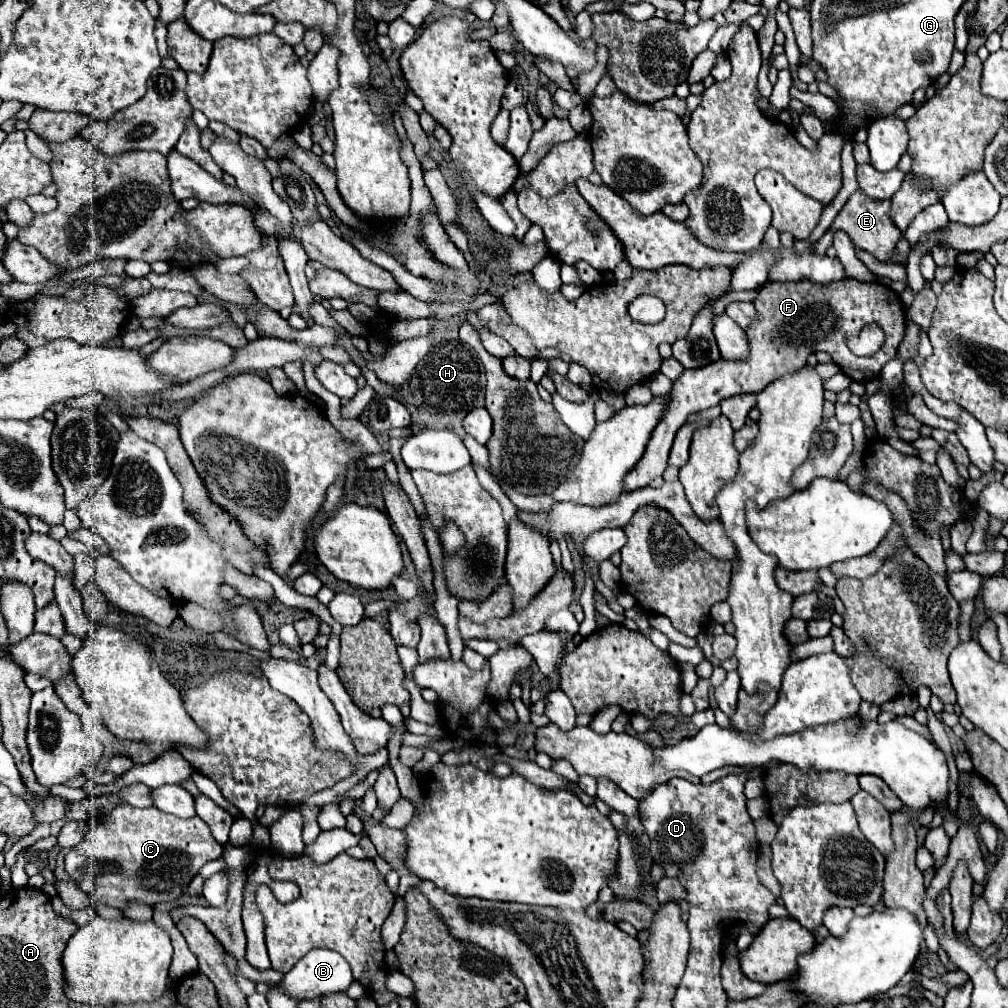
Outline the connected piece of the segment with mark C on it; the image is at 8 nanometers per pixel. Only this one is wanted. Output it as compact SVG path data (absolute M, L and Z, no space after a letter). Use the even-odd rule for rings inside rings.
M128 803L116 805L100 825L94 825L90 833L66 855L66 871L88 895L96 901L108 903L116 909L122 909L128 901L140 901L146 905L156 905L162 901L174 901L180 897L200 867L208 861L214 861L222 855L222 845L214 841L208 825L200 817L174 817L162 813L156 807L138 809Z

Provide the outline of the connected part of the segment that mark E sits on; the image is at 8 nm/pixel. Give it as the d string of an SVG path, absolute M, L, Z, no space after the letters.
M858 189L856 193L850 195L844 209L834 219L834 227L844 229L850 235L854 247L872 253L874 257L878 257L878 261L886 261L890 257L890 251L894 251L898 239L902 237L898 227L894 227L894 223L890 221L888 209L890 209L890 201L870 201L870 197L866 197Z

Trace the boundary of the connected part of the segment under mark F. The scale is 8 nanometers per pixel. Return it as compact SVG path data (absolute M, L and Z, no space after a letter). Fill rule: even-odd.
M842 279L830 285L816 285L810 281L798 283L764 283L758 289L756 299L752 301L756 307L756 319L746 329L746 337L750 343L750 355L742 361L720 359L702 369L686 369L672 385L668 407L664 417L652 431L652 437L646 445L646 451L634 471L626 475L624 487L628 491L646 487L654 477L662 475L668 467L668 455L674 441L676 431L686 423L686 419L694 413L710 409L718 405L722 399L742 395L742 393L760 393L774 379L800 371L806 365L808 355L818 351L826 351L836 365L846 373L852 381L866 383L880 375L882 367L896 357L898 345L904 337L904 303L896 291L882 283L862 283L856 279ZM866 323L878 323L886 335L882 349L870 357L858 357L848 347L844 337L856 335Z

